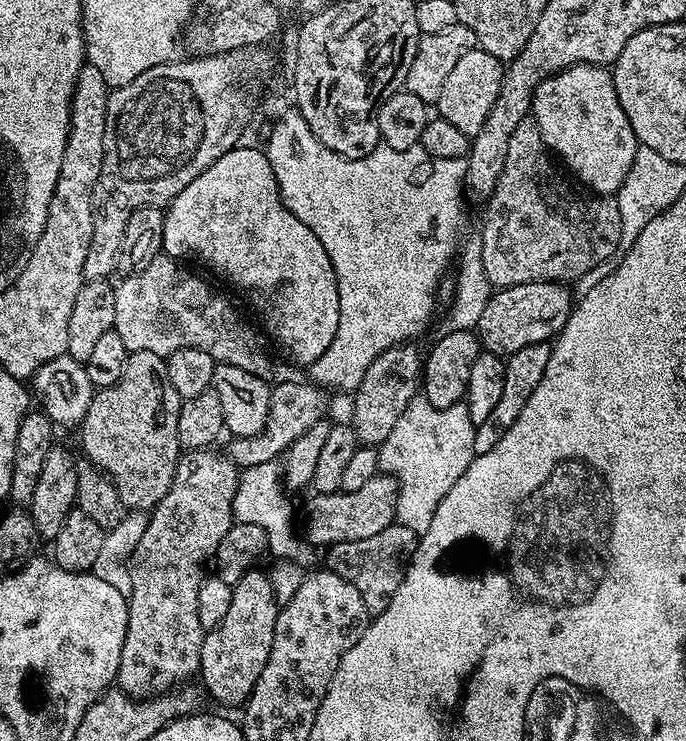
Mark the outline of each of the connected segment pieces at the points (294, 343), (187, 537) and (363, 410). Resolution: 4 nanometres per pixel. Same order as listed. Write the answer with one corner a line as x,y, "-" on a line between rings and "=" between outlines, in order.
237,146
231,148
214,166
202,170
182,194
178,194
163,209
162,252
174,260
189,262
201,260
216,272
228,276
236,288
244,291
254,311
260,315
264,328
288,351
296,364
311,366
334,342
338,330
340,307
338,306
338,282
322,242
284,204
274,170
267,155
256,148
=
185,451
181,455
170,490
151,509
146,530
134,546
134,554
128,563
128,625
124,628
124,641
120,644
120,660
116,664
116,679
119,691
128,696
147,698
171,692
183,685
200,670
202,642
205,629
198,622
198,586
206,575
204,563
211,561
218,550
218,542
226,538
226,530
234,523
232,507
234,494
240,481
240,472
234,461
223,451
=
415,343
396,344
390,350
378,354
370,362
362,382
356,387
352,400
352,417
350,423
357,441
364,446
379,446
390,438
390,430
402,418
402,410
411,400
417,399
418,389
422,384
422,352

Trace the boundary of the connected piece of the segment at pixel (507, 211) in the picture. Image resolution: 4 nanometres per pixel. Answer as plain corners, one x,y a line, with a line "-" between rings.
529,118
518,122
506,146
506,162
502,165
498,186
494,186
483,205
484,229
480,232
478,251
493,289
543,280
574,282
582,274
594,270
594,266
609,263
618,253
618,242
622,238
622,214
618,214
618,202
612,196
575,192
556,173
551,159
535,120

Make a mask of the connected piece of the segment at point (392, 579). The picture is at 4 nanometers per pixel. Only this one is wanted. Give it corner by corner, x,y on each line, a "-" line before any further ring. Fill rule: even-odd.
394,522
386,530
382,530
382,534
374,534
374,538
327,545
327,571
346,578
346,582
350,582
350,586
354,586
358,594
362,594
362,602
369,614
373,617
380,616
382,610
390,606
390,598
394,598
394,590
398,590
402,582
404,571
408,569
408,562
416,548
417,539
417,533

